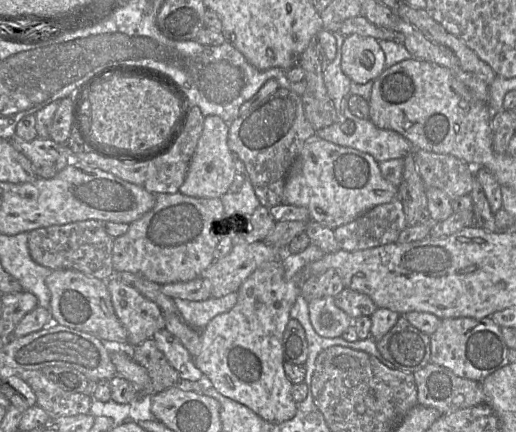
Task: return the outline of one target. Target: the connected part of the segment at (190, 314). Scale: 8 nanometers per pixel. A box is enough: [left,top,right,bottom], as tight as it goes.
[173,292,238,331]

